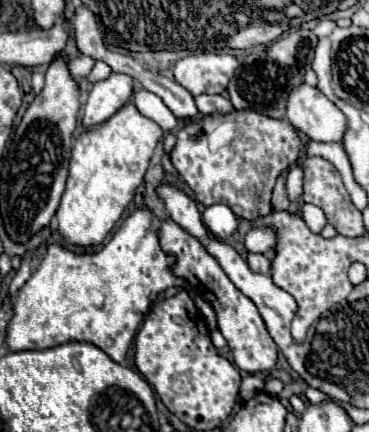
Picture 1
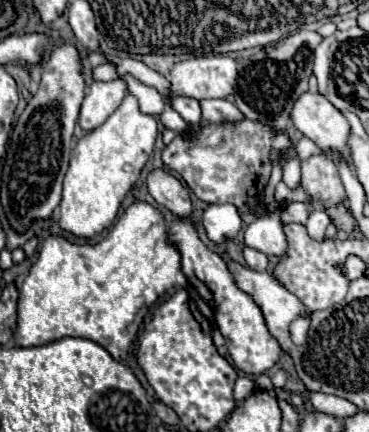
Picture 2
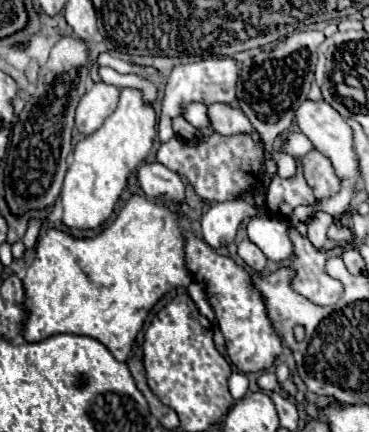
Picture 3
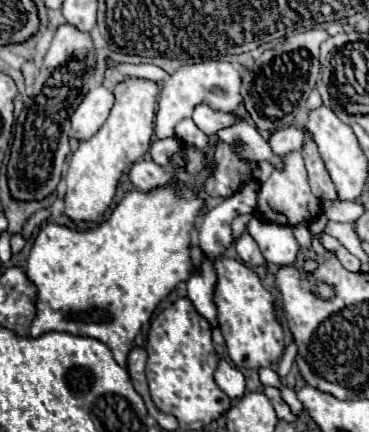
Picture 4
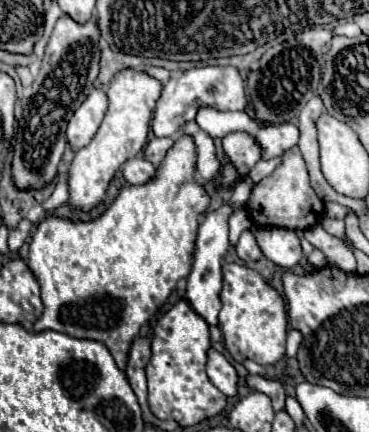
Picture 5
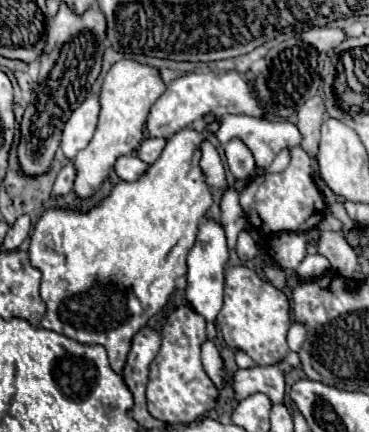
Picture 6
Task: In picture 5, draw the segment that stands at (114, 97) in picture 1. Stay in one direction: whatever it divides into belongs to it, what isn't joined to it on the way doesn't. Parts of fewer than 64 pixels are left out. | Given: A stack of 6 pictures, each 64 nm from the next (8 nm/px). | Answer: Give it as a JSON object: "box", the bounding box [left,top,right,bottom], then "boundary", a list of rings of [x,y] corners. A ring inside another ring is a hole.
{"box":[66,88,108,152],"boundary":[[[94,88],[68,122],[66,138],[68,138],[70,150],[76,152],[92,140],[92,136],[96,134],[96,130],[104,118],[106,106],[108,106],[108,100],[104,96],[104,90]]]}

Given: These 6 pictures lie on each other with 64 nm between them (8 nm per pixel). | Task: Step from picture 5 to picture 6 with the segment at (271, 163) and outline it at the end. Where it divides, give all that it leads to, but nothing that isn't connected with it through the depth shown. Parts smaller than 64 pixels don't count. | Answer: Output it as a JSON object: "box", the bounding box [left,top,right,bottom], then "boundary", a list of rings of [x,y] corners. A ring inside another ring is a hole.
{"box":[262,148,290,172],"boundary":[[[286,148],[286,150],[282,150],[282,152],[274,158],[274,162],[272,162],[266,170],[262,170],[262,172],[282,172],[282,170],[288,166],[288,162],[290,162],[290,150]]]}

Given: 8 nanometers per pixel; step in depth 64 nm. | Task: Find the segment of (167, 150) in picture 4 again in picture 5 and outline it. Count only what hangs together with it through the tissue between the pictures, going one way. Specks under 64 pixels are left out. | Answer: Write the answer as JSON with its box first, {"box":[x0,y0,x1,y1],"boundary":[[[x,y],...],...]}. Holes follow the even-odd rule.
{"box":[144,138,172,166],"boundary":[[[152,138],[146,142],[144,146],[144,158],[148,162],[152,162],[154,166],[160,164],[160,160],[164,158],[164,152],[172,146],[172,138]]]}

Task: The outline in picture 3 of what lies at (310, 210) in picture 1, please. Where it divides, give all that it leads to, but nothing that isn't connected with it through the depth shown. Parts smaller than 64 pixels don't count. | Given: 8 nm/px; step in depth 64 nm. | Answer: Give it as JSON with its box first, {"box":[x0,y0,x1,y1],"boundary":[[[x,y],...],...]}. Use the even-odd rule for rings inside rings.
{"box":[308,212,332,250],"boundary":[[[316,212],[308,218],[308,240],[312,242],[314,248],[322,250],[326,246],[326,230],[332,224],[332,216],[326,212]]]}

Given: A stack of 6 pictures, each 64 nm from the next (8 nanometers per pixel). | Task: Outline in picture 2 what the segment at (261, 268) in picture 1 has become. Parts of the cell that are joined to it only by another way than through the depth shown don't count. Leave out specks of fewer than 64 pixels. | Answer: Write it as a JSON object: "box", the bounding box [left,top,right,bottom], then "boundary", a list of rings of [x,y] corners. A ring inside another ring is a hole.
{"box":[242,246,268,272],"boundary":[[[248,246],[242,248],[242,254],[244,254],[246,264],[248,264],[252,270],[264,272],[264,270],[268,268],[268,258],[266,258],[266,254],[262,254],[262,252],[254,250],[254,248],[248,248]]]}

